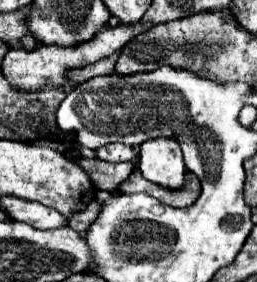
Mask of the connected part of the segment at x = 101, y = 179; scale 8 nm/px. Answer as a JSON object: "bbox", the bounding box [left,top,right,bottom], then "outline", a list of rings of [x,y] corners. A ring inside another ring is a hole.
{"bbox":[78,158,136,192],"outline":[[[80,158],[78,166],[84,168],[86,172],[90,172],[90,178],[98,190],[116,192],[116,188],[130,176],[130,172],[134,170],[136,164],[134,162],[112,164],[112,162],[104,162],[98,158],[92,158],[92,160]]]}

